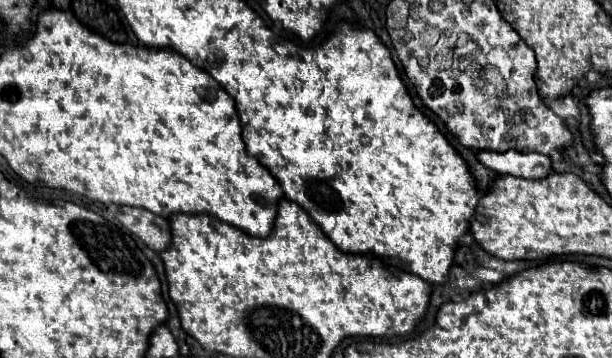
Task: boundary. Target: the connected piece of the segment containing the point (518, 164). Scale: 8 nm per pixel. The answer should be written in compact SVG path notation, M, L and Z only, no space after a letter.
M478 152L478 160L498 174L510 174L528 180L544 180L552 174L552 160L538 152Z

